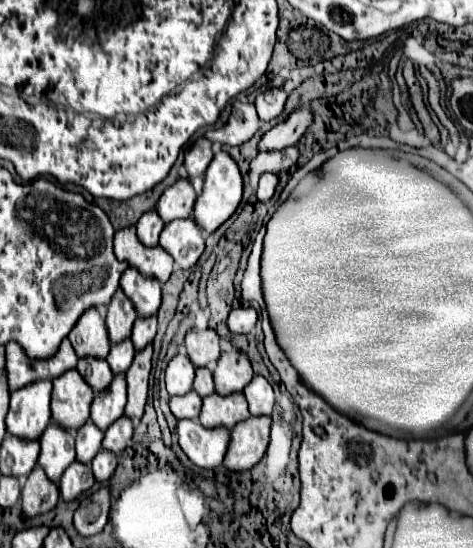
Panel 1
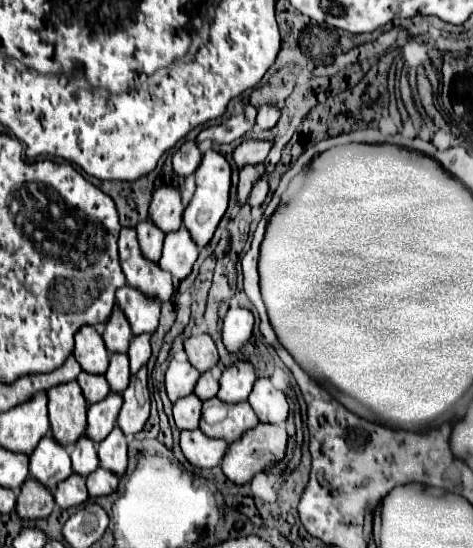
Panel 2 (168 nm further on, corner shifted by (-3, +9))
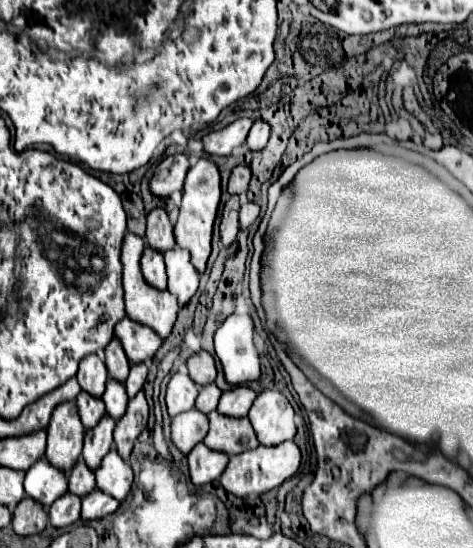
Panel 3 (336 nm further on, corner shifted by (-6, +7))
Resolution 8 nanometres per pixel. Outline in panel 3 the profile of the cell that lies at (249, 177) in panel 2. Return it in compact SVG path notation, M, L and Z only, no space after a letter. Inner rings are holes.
M230 196L230 200L224 204L224 212L222 212L222 220L220 220L220 246L222 248L230 248L230 244L236 240L238 208L240 208L238 196Z

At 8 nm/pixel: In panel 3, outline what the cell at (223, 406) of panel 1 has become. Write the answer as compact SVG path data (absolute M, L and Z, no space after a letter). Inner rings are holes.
M212 412L208 414L208 420L210 420L210 432L204 438L204 444L210 450L234 456L246 450L254 450L258 446L258 438L248 418L224 418L222 414Z

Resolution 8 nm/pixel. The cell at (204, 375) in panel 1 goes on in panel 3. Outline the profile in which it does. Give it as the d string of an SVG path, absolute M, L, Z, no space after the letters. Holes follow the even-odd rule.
M206 384L206 386L200 390L198 398L196 398L196 408L198 408L200 412L204 412L204 414L214 412L216 406L218 406L220 394L222 394L222 392L218 390L216 384Z

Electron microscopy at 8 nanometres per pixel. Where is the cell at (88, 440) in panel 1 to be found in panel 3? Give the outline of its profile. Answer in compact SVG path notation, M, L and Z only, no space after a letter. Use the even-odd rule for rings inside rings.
M78 460L76 466L70 470L70 476L68 476L68 492L84 498L94 488L96 488L94 472L82 460Z

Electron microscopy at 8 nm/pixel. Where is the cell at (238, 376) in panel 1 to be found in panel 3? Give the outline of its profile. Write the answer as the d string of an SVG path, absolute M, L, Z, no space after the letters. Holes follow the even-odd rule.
M236 386L230 388L228 392L222 394L220 404L218 404L218 412L222 416L230 416L230 418L244 418L252 406L256 398L256 392L250 390L248 386Z

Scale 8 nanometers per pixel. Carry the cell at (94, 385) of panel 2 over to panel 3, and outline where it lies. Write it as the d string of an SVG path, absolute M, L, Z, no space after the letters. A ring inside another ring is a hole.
M80 392L76 398L76 404L78 404L78 414L80 414L84 430L94 428L98 424L98 418L104 416L104 404L100 398L94 398L86 392Z

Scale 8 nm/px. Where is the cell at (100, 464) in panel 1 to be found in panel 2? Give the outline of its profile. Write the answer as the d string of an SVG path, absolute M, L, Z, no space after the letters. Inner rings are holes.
M97 468L95 472L91 472L91 476L87 476L87 488L89 488L89 496L97 498L97 496L105 496L111 494L117 488L119 476L115 476L115 472L107 472L105 468Z

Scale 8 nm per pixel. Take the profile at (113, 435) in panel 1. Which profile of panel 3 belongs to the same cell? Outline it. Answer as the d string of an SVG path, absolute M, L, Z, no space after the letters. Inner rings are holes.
M110 450L106 454L102 466L94 474L98 490L108 494L110 498L116 498L118 502L124 502L132 486L132 468L118 456L116 450Z

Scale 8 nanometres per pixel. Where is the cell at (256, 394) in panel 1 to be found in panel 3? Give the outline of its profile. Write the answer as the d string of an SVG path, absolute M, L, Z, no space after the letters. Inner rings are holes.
M264 390L256 396L248 420L262 446L278 446L296 434L294 410L286 396L274 390Z

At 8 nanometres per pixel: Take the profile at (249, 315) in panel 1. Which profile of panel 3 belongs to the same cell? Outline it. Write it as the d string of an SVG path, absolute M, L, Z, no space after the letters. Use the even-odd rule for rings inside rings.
M248 314L228 316L214 334L214 348L230 386L260 378L260 358L254 346L254 324Z

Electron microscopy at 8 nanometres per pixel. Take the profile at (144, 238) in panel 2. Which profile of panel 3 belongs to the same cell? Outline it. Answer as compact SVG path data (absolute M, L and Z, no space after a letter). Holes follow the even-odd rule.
M148 248L142 254L142 274L144 280L154 286L156 290L166 290L166 268L164 268L164 258L156 250Z

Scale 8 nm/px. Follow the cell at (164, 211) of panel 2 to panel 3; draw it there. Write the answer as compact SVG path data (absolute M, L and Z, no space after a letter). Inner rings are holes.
M156 208L148 214L148 224L146 224L146 244L154 250L160 250L162 254L166 250L172 250L176 246L174 242L174 232L172 224L168 220L168 214L164 208Z

